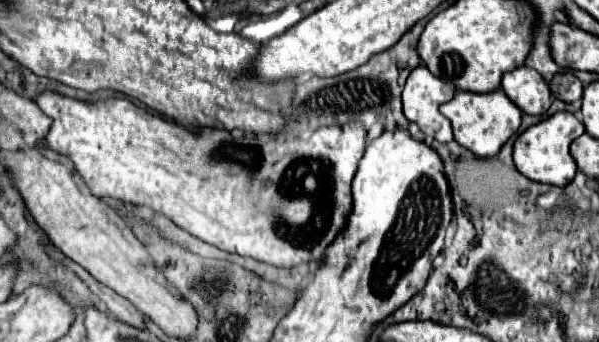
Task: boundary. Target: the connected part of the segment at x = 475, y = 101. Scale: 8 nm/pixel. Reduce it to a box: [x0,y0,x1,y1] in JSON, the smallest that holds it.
[440,90,522,158]

